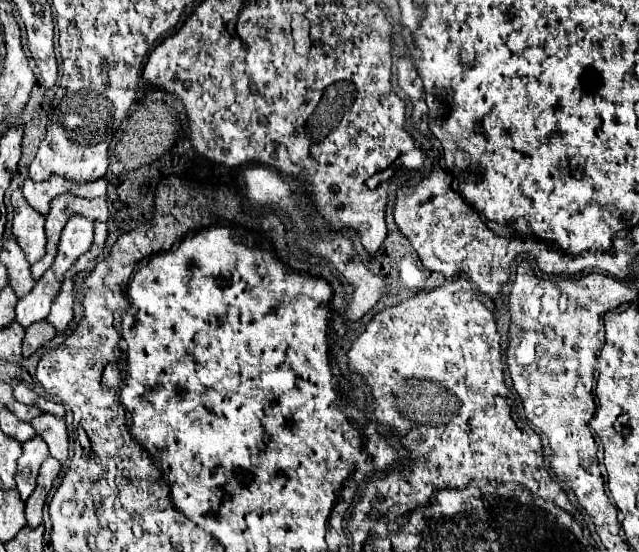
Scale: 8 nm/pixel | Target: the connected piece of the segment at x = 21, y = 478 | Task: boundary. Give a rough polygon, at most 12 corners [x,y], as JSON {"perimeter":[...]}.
{"perimeter":[[41,437],[23,443],[17,465],[21,501],[35,489],[41,463],[49,457]]}

